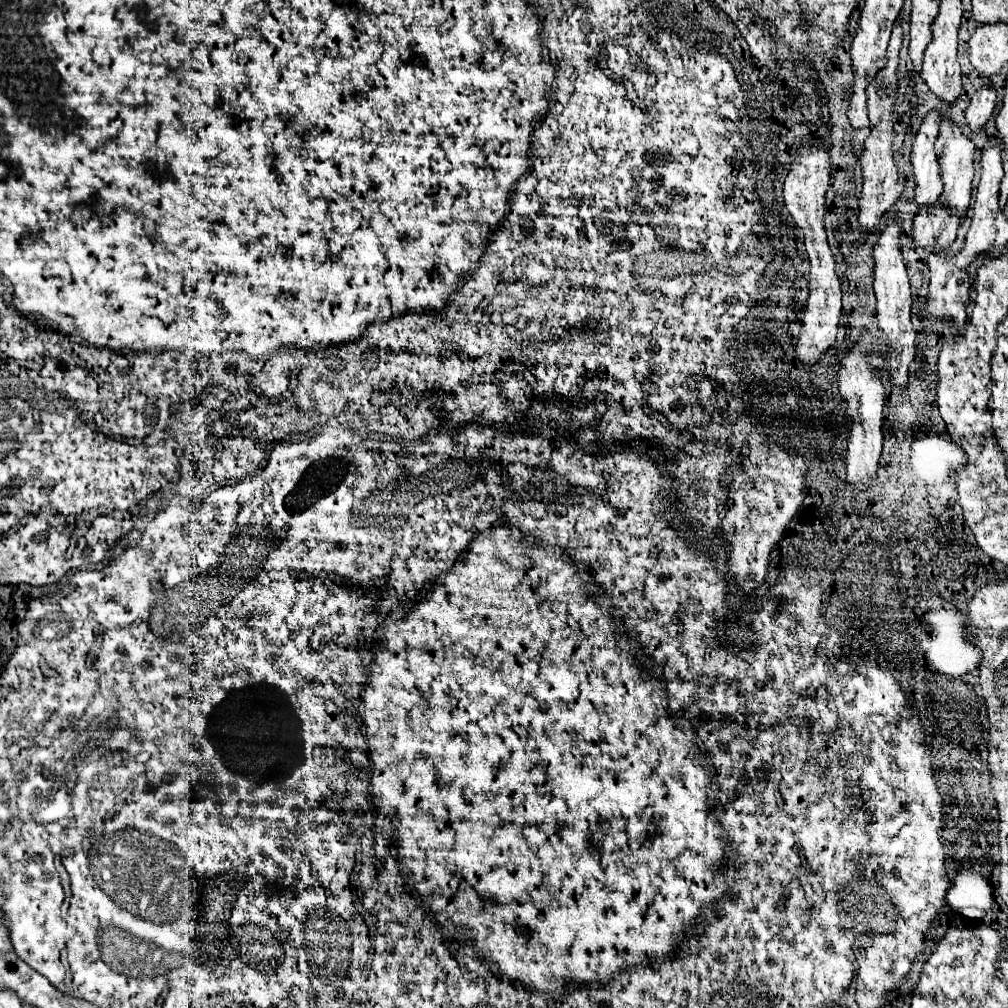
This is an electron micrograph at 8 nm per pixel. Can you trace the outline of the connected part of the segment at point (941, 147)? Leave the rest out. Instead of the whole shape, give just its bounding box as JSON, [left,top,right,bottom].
[936,117,974,215]

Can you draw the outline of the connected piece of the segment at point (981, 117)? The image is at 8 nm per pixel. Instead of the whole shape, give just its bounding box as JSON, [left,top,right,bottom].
[966,85,996,131]

